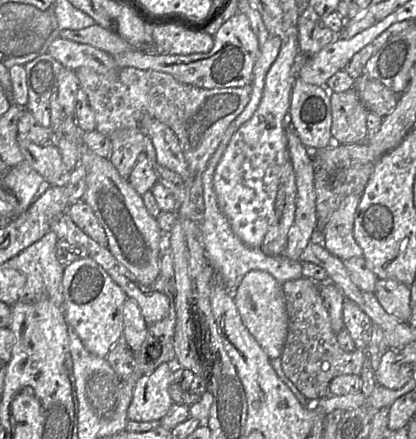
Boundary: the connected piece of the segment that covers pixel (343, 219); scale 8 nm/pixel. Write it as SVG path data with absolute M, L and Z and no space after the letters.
M360 195L345 197L333 212L322 232L321 244L342 261L362 258L363 251L354 238L354 220Z

